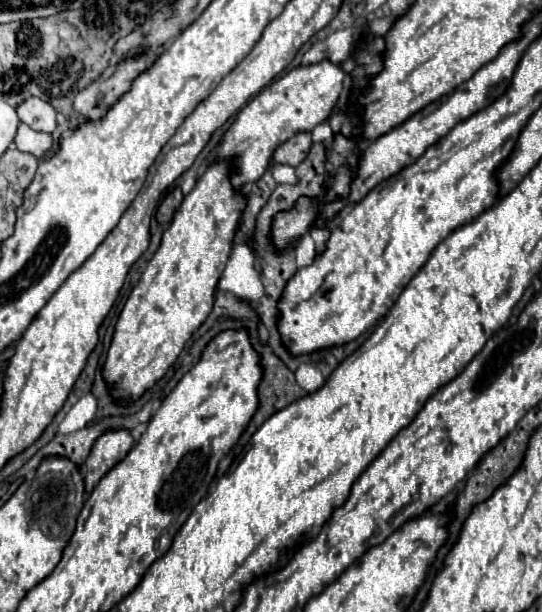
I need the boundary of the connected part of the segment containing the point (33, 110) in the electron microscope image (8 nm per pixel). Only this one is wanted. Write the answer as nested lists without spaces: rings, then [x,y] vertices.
[[[30,97],[16,111],[18,111],[20,121],[32,127],[34,131],[52,133],[56,129],[56,115],[58,115],[56,109],[38,97]]]

